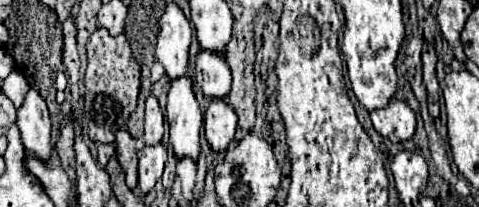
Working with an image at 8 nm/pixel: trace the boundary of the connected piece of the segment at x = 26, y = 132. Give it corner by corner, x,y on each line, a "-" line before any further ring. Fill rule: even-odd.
33,88
29,90
25,104
17,112
17,126
21,132
21,142
25,146
25,156
33,156
47,162
53,150
51,120
45,100

